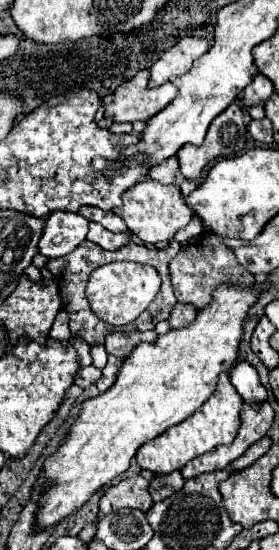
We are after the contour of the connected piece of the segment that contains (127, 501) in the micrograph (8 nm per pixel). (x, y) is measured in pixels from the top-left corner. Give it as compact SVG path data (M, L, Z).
M133 475L117 485L111 485L99 501L99 509L103 515L115 509L139 509L147 513L153 501L149 495L149 481L141 475Z

